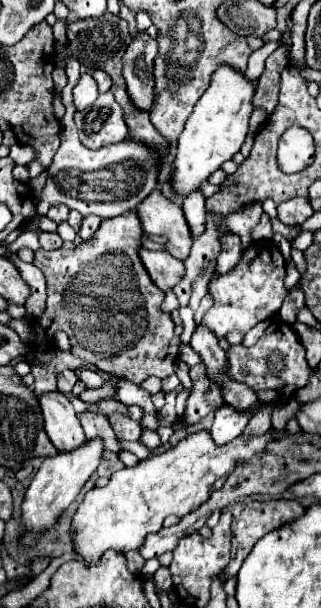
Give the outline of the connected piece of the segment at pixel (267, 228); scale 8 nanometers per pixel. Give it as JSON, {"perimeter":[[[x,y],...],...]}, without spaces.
{"perimeter":[[[263,214],[259,226],[253,230],[253,240],[255,240],[255,242],[259,242],[259,240],[269,240],[271,234],[273,234],[273,230],[271,230],[271,218],[267,218],[267,214]]]}

